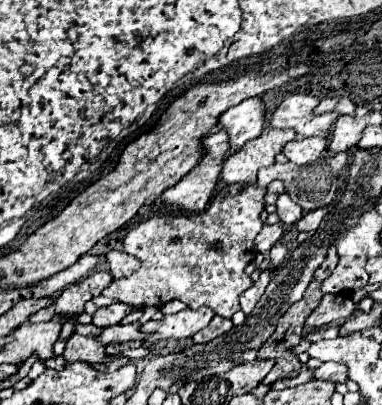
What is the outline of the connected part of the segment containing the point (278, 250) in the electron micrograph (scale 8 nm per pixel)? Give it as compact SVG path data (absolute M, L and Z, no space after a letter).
M274 244L272 246L272 250L270 250L270 260L272 260L272 266L278 266L278 264L282 264L284 260L288 258L288 248L284 246L284 244Z

